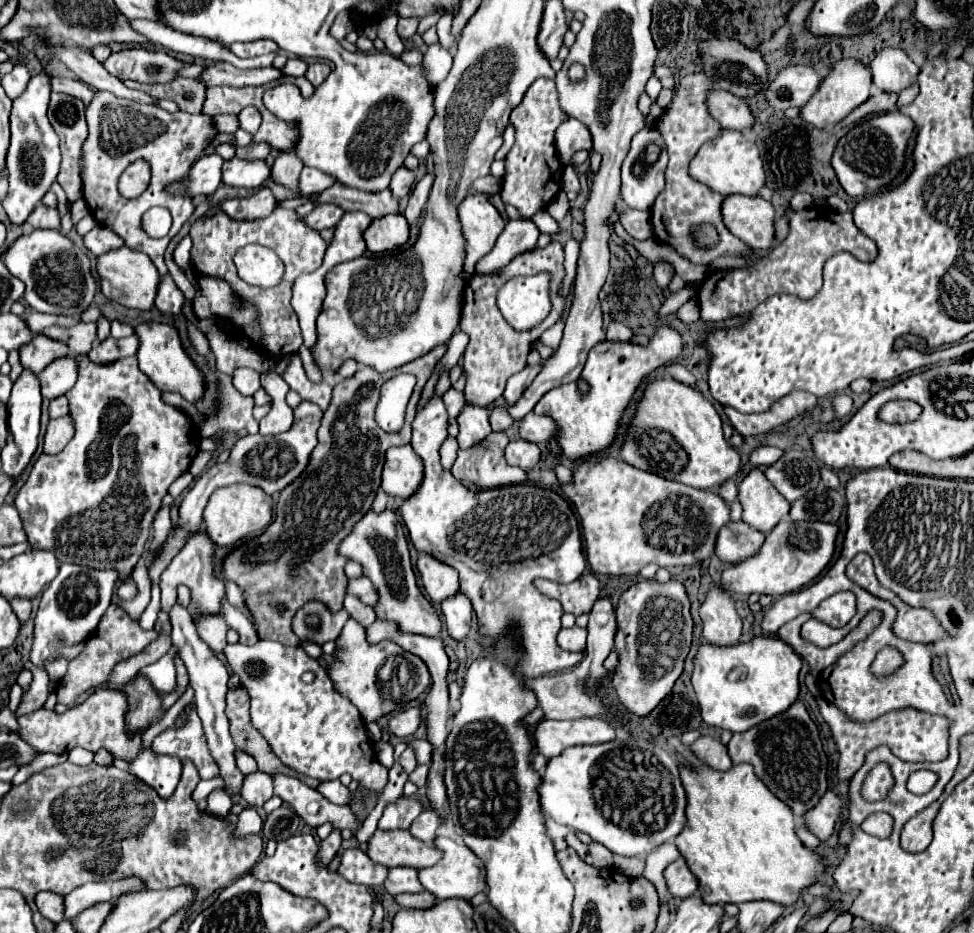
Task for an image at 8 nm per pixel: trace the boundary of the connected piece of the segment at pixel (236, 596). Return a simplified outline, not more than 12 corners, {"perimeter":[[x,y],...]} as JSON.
{"perimeter":[[223,581],[230,603],[237,603],[253,623],[245,604],[245,596],[234,582]]}

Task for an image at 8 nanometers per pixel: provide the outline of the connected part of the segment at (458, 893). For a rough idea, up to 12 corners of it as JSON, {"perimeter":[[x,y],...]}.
{"perimeter":[[441,836],[443,860],[419,870],[437,900],[471,900],[485,866],[465,844]]}

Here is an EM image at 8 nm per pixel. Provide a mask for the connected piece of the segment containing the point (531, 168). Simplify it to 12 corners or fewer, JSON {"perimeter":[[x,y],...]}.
{"perimeter":[[553,80],[511,112],[515,144],[501,200],[531,218],[557,194],[555,128],[567,120]]}

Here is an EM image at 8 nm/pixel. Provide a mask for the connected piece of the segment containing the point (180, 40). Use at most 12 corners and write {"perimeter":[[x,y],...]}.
{"perimeter":[[129,20],[157,48],[225,60],[237,68],[271,66],[277,54],[241,60],[219,42]]}

